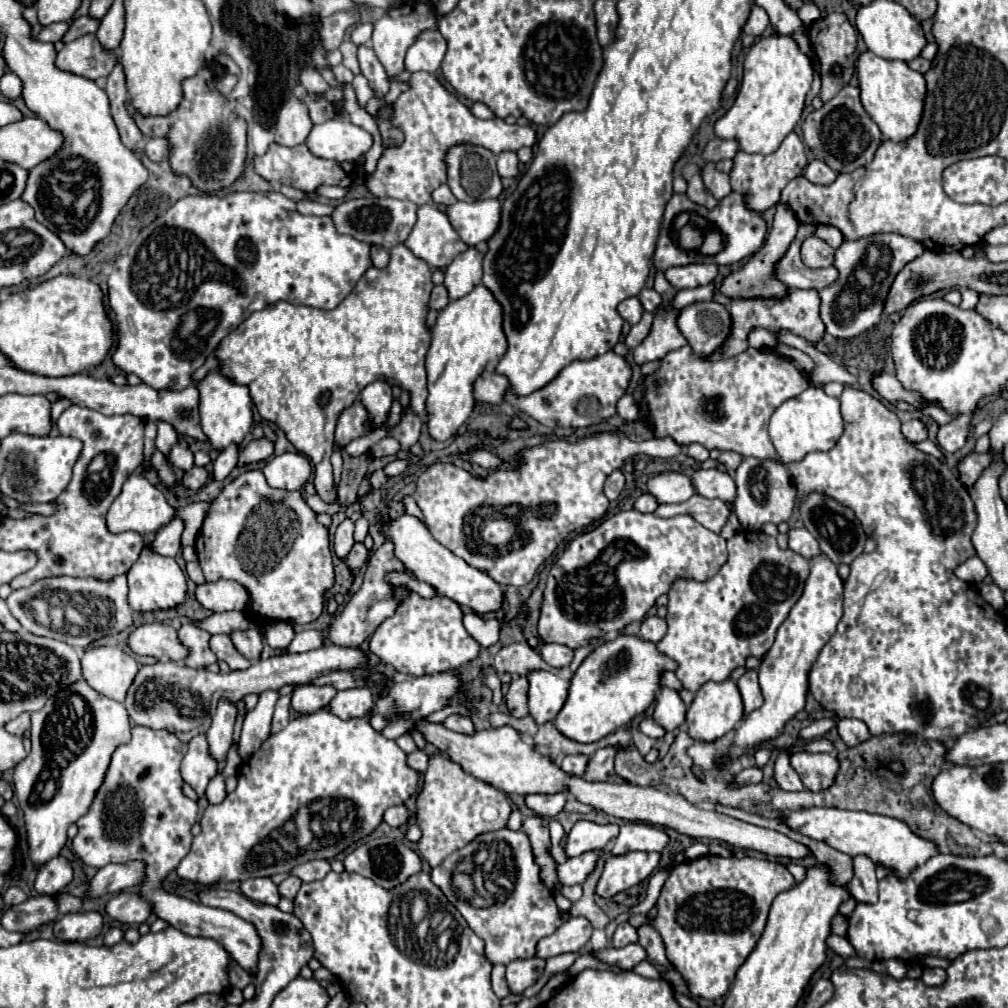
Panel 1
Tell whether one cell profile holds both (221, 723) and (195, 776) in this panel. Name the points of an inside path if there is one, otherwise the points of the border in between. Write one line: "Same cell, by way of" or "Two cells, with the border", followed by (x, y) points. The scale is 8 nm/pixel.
Two cells, with the border (205, 733), (208, 741), (208, 752), (210, 753), (210, 756), (221, 765)

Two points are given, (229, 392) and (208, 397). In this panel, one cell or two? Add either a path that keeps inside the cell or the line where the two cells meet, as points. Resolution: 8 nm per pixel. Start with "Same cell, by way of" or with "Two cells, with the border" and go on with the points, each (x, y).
Same cell, by way of (234, 404)

